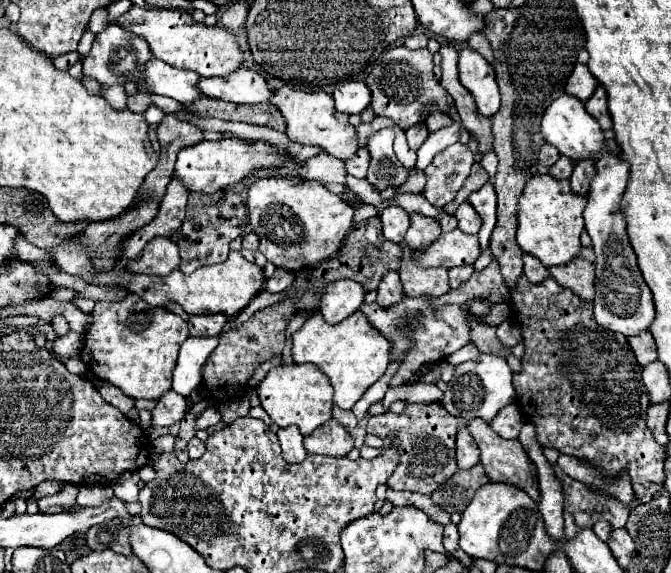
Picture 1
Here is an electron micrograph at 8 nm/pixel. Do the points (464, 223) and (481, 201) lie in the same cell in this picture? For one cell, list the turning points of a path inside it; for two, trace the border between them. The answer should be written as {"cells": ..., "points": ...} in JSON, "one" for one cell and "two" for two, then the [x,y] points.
{"cells":"two","points":[[467,201],[483,220],[478,235]]}

